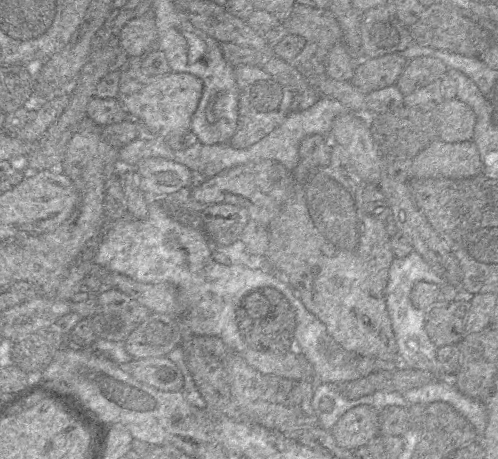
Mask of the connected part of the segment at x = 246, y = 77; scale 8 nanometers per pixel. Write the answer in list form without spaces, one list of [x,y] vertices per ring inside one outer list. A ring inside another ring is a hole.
[[[242,64],[233,66],[233,68],[238,89],[238,122],[236,132],[228,143],[235,149],[246,149],[270,134],[284,121],[290,112],[294,93],[260,66]]]

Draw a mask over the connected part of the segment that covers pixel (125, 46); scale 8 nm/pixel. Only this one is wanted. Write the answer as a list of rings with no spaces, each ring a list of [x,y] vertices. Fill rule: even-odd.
[[[152,9],[140,17],[129,20],[119,35],[119,46],[130,58],[145,55],[156,42],[157,28]]]

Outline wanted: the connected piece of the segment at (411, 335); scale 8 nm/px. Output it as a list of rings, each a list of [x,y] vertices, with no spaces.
[[[412,251],[404,258],[394,258],[389,268],[385,299],[398,346],[398,362],[409,369],[426,370],[441,375],[443,367],[437,359],[438,347],[430,340],[425,330],[426,311],[415,308],[410,298],[413,286],[419,281],[431,282],[439,287],[449,284],[431,269],[417,251]]]

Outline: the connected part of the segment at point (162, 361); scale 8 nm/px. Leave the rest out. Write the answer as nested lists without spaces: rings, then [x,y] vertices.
[[[167,356],[132,359],[119,365],[136,380],[165,392],[182,391],[184,377]]]

